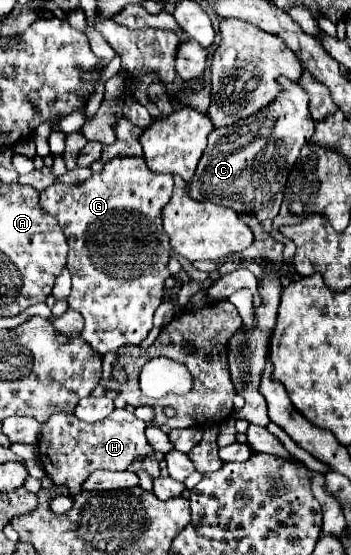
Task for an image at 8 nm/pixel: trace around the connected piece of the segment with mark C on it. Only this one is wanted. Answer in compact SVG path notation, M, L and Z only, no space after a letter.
M281 78L279 84L283 86L283 92L273 104L239 124L215 128L211 132L197 172L189 182L189 194L195 200L231 206L237 214L251 214L261 222L277 216L287 176L299 158L303 144L315 132L315 122L307 108L309 98L303 88L285 78Z

